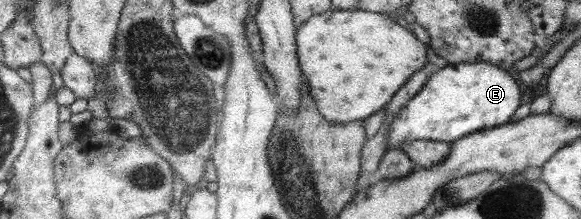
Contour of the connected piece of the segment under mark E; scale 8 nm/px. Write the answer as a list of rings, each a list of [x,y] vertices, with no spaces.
[[[487,61],[448,64],[433,73],[423,90],[398,112],[392,122],[388,150],[418,140],[454,143],[480,130],[494,129],[509,123],[521,102],[521,86],[509,70]]]

